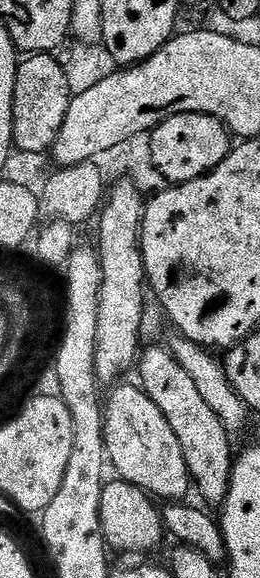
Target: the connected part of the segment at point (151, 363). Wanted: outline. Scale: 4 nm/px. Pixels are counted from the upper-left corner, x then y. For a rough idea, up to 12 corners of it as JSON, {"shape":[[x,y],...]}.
{"shape":[[165,345],[141,351],[141,389],[180,440],[193,489],[230,487],[232,435]]}

